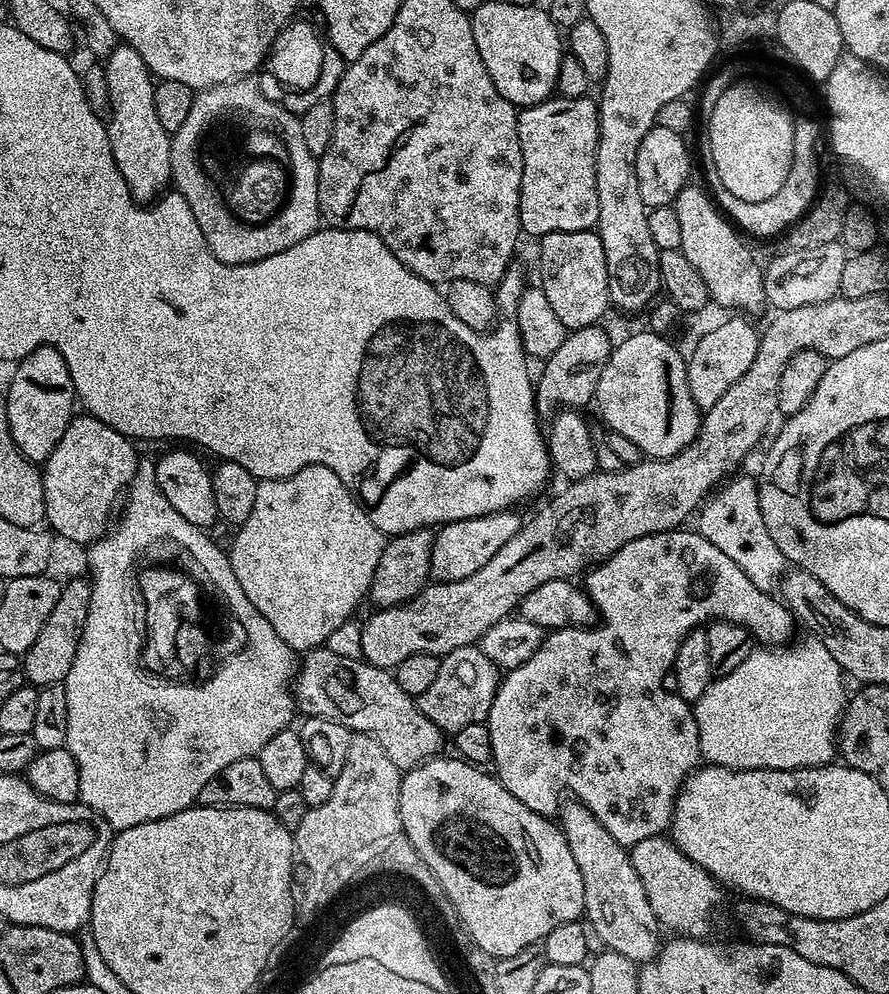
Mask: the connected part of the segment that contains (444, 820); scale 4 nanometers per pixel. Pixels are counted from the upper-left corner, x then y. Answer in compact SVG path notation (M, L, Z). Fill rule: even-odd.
M459 758L440 759L426 760L403 773L400 823L403 834L440 884L451 911L460 915L463 931L475 947L491 958L518 954L531 944L540 944L554 926L580 920L584 910L582 870L578 870L559 827L549 817L539 816L530 806L518 802L495 775L487 776L483 767Z

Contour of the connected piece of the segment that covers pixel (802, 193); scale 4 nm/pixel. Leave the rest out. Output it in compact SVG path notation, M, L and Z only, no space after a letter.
M810 132L810 136L794 136L792 161L790 170L786 174L786 182L782 182L782 190L778 190L778 194L774 194L762 202L742 202L742 198L734 198L734 194L730 194L730 190L726 190L722 178L718 178L718 170L709 167L706 172L709 184L707 187L710 189L713 201L719 205L724 215L732 221L737 229L743 230L745 233L753 232L756 236L777 235L776 237L779 237L797 220L803 218L804 211L811 206L822 187L820 164L816 161L816 147L821 140L822 136L814 136L814 132Z

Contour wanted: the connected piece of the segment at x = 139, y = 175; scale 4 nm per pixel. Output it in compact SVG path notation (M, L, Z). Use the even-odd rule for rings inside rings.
M127 42L117 43L103 67L109 83L111 111L107 130L114 162L133 200L155 201L169 187L172 178L172 137L162 122L158 122L158 114L154 111L154 77L142 62L142 54Z

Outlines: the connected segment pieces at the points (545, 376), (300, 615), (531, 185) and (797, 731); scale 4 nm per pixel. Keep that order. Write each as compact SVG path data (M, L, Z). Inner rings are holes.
M599 323L585 328L573 328L567 333L560 346L543 361L544 369L540 372L540 380L535 381L537 413L555 413L557 410L580 410L583 404L593 403L598 378L602 374L608 355L612 353L614 340Z
M311 464L298 470L298 474L290 474L281 480L259 481L254 494L254 510L250 510L250 518L246 518L246 522L239 525L235 532L236 537L232 540L232 548L230 547L234 578L238 578L238 586L242 586L242 594L246 594L246 598L250 598L250 602L256 607L258 614L262 614L262 618L266 618L266 622L270 622L270 626L274 626L274 634L278 634L278 638L282 638L282 642L286 642L293 650L300 650L300 648L311 650L327 645L330 634L334 633L334 630L337 630L343 623L353 619L352 611L359 606L360 599L364 600L369 595L371 579L374 578L378 558L382 558L382 550L386 543L385 533L379 532L374 526L374 522L370 522L360 501L340 481L338 474L334 474L334 470L321 464Z
M591 95L582 98L549 98L541 104L520 108L516 117L518 142L522 146L522 186L520 187L520 231L525 237L539 238L551 232L586 232L598 225L598 186L596 185L596 151L600 141L600 110Z
M817 638L809 639L791 646L757 647L730 674L715 677L702 698L694 702L700 755L708 764L737 770L790 770L833 763L838 752L838 725L846 703L845 677L830 650Z

